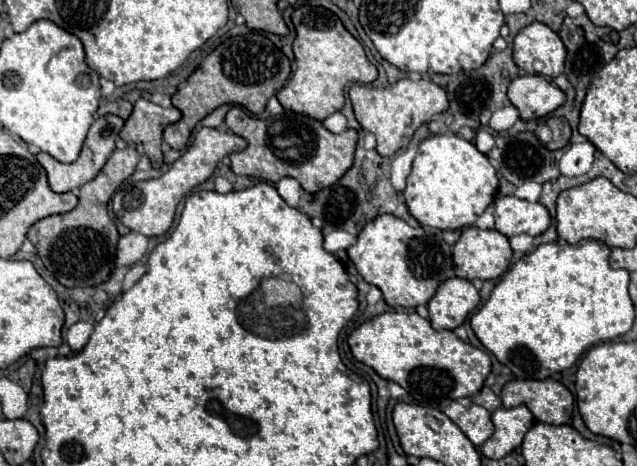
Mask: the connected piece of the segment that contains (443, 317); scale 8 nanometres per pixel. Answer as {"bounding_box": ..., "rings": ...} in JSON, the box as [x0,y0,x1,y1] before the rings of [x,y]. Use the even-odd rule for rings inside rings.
{"bounding_box":[428,278,480,330],"rings":[[[450,278],[450,280],[446,280],[436,290],[436,296],[428,302],[432,328],[436,328],[436,330],[454,330],[454,328],[462,326],[466,316],[478,306],[478,302],[480,302],[480,294],[478,294],[478,290],[474,288],[474,284],[470,280],[464,280],[464,278]]]}

